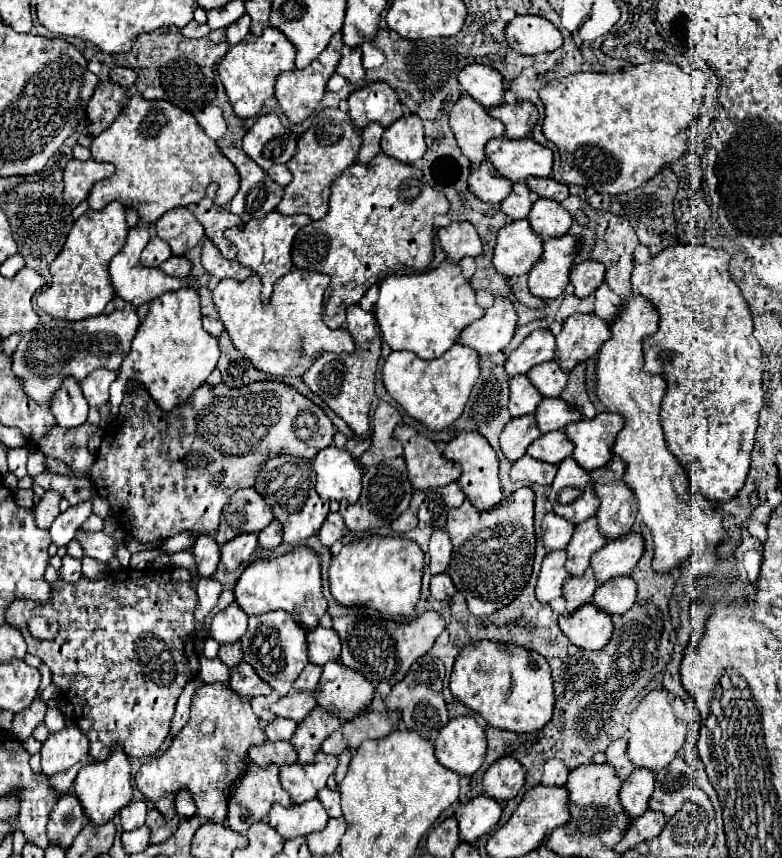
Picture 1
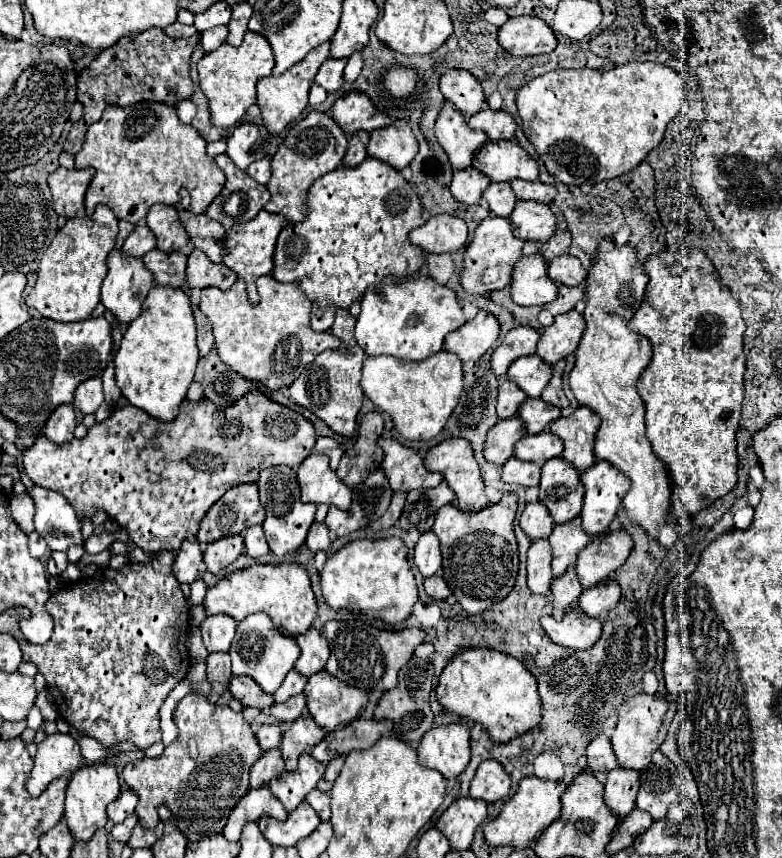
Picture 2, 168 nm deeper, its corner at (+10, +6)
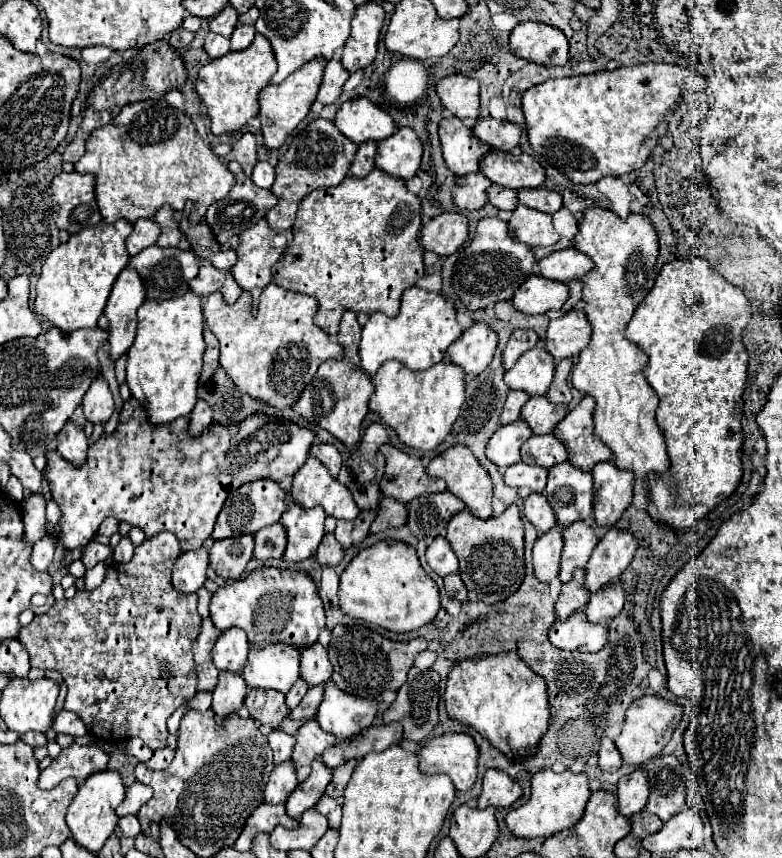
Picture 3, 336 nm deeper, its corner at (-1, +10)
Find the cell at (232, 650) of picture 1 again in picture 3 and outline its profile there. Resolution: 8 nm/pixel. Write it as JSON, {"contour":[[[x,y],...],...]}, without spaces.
{"contour":[[[220,671],[218,683],[212,693],[214,693],[212,711],[216,713],[216,719],[220,723],[226,715],[230,715],[242,707],[244,695],[248,693],[248,685],[244,683],[244,677],[240,673]]]}

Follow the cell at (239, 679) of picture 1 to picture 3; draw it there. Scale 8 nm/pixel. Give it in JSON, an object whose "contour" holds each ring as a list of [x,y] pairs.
{"contour":[[[250,689],[250,693],[244,699],[244,707],[248,709],[252,719],[266,723],[270,727],[278,727],[280,721],[288,715],[288,707],[284,699],[286,695],[280,691]]]}

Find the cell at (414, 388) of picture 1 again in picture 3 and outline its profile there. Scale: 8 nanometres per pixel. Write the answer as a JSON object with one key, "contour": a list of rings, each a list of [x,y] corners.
{"contour":[[[386,361],[374,375],[374,393],[370,411],[376,411],[390,425],[402,443],[414,449],[430,451],[450,433],[464,403],[464,371],[452,361],[440,361],[426,371],[412,371],[400,361]]]}

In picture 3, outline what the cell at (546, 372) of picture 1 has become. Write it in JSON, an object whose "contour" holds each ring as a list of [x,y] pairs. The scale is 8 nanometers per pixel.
{"contour":[[[534,347],[526,351],[510,371],[506,371],[504,381],[510,389],[520,389],[528,395],[546,395],[554,379],[554,369],[554,357],[546,349]]]}

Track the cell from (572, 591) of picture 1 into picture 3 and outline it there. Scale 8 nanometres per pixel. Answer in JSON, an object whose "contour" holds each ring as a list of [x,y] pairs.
{"contour":[[[576,569],[572,581],[562,585],[560,597],[556,601],[556,617],[560,621],[568,619],[574,611],[584,609],[590,599],[590,591],[584,585],[584,569]]]}

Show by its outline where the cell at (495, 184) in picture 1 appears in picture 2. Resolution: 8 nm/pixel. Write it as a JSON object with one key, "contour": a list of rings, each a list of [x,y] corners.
{"contour":[[[469,167],[463,171],[455,171],[453,173],[453,181],[451,181],[451,195],[455,201],[461,201],[465,205],[475,205],[479,203],[483,191],[487,189],[491,181],[481,175],[477,169]]]}

